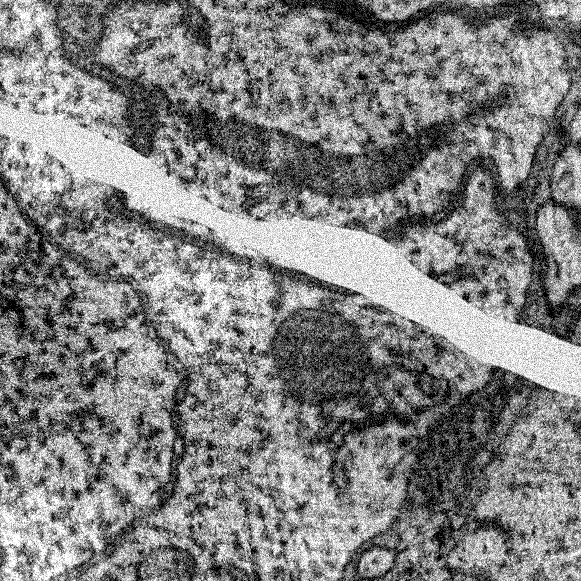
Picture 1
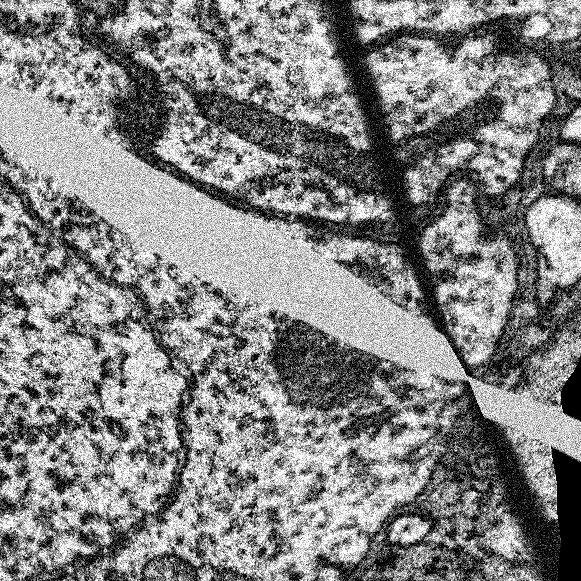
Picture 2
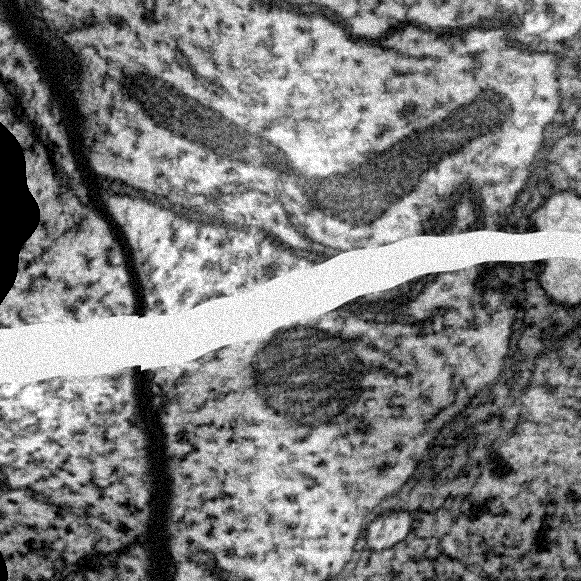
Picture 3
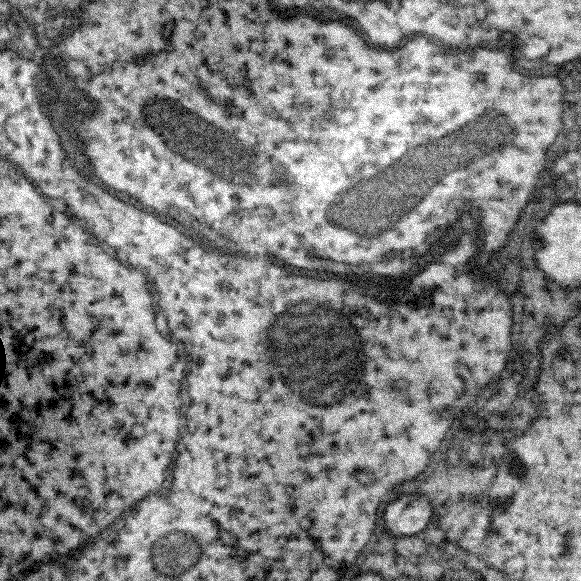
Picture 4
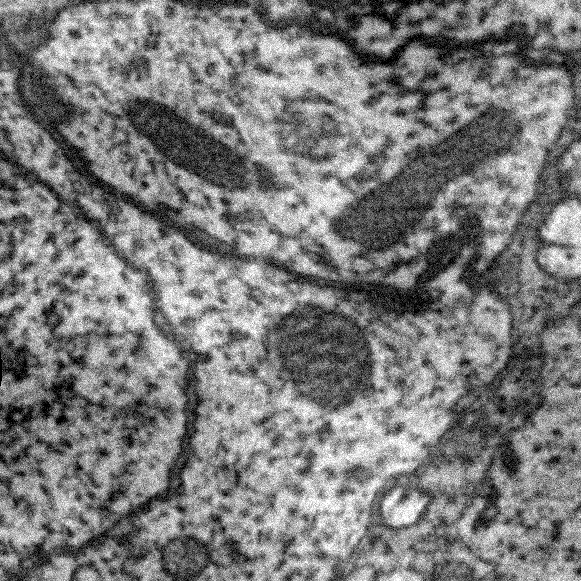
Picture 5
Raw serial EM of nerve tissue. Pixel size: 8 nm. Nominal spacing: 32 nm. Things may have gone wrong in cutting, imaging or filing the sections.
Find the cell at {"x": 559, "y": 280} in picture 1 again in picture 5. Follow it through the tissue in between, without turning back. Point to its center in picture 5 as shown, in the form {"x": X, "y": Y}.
{"x": 575, "y": 244}

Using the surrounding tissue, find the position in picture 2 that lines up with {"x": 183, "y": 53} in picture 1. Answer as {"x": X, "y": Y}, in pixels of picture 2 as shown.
{"x": 203, "y": 46}

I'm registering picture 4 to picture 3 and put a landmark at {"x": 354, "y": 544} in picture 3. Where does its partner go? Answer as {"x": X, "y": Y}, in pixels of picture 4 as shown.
{"x": 368, "y": 531}

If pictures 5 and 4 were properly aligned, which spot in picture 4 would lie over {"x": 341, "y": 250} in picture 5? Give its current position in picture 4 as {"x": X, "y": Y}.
{"x": 335, "y": 241}

